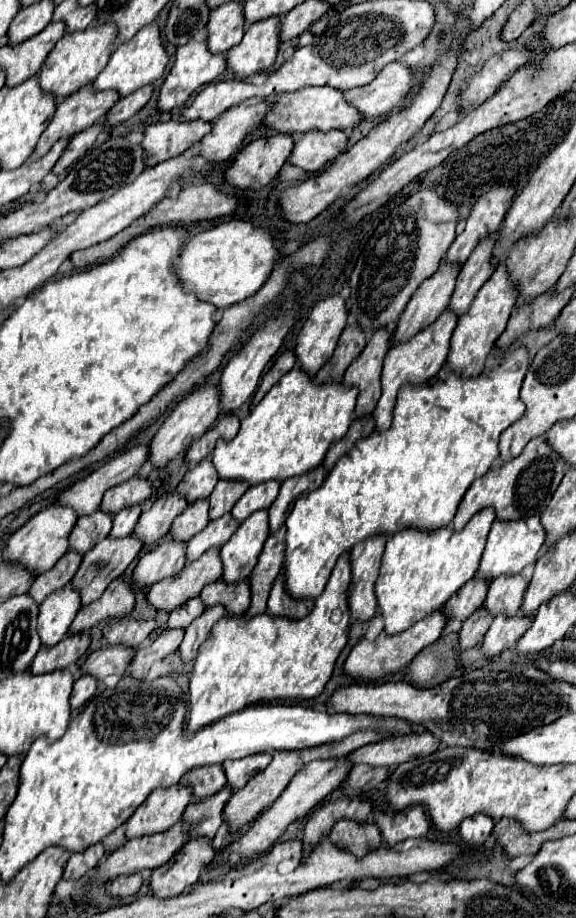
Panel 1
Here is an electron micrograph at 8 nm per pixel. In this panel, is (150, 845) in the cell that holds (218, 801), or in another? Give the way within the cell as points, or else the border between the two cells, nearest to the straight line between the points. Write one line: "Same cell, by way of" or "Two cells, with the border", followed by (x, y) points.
Two cells, with the border (182, 819), (183, 821), (185, 821), (185, 823), (187, 823), (187, 825), (189, 825), (191, 837)

